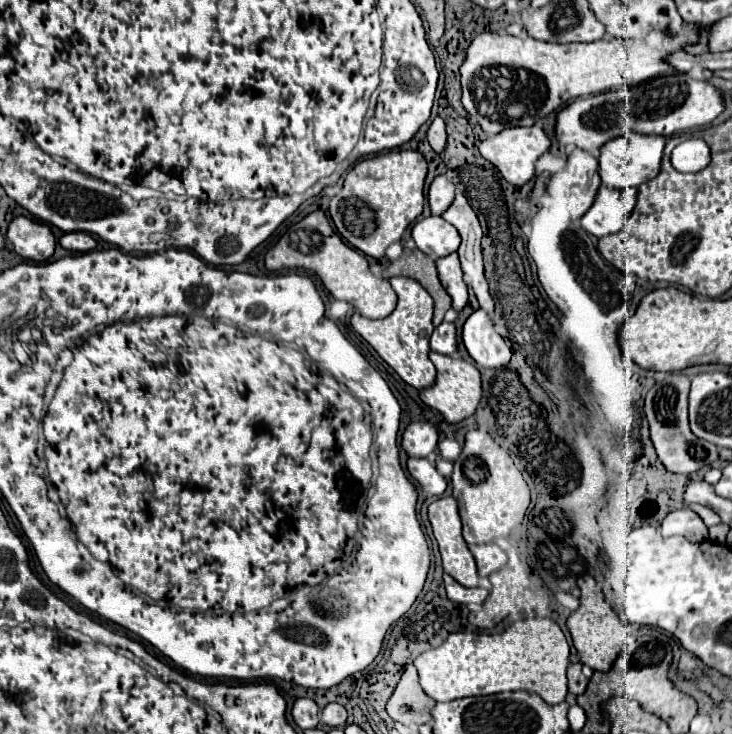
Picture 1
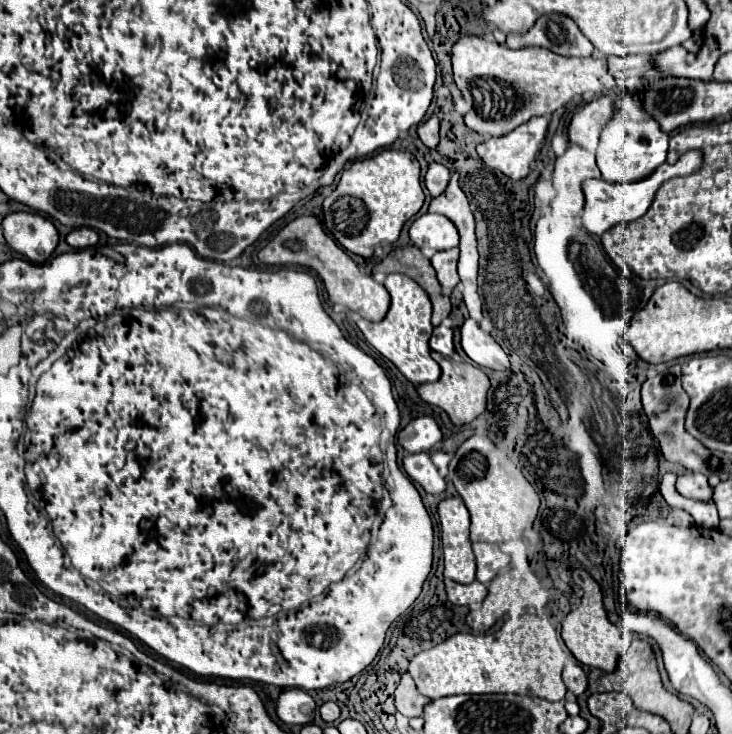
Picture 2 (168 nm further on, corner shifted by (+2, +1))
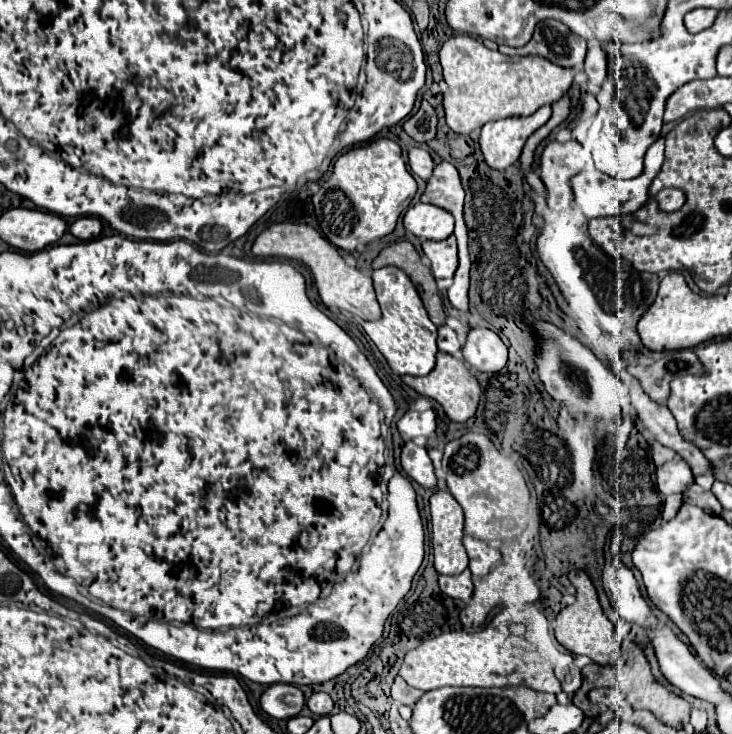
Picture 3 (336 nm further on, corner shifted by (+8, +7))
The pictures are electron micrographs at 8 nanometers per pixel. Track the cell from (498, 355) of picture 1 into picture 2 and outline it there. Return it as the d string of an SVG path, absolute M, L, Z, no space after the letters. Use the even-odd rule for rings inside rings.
M466 319L460 327L460 343L464 353L480 367L488 369L508 369L510 361L504 349L488 335L484 333L474 319Z

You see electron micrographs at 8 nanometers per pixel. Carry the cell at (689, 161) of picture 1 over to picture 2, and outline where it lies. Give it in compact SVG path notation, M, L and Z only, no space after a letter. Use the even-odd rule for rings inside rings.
M696 149L696 151L686 151L674 165L662 163L648 179L636 181L636 183L608 183L604 179L588 179L584 183L584 195L586 195L586 205L584 205L584 213L582 213L584 227L594 235L602 235L604 231L612 229L618 223L636 221L638 217L642 217L648 211L648 207L654 199L656 187L660 187L662 181L666 181L670 177L690 175L702 167L702 161L704 161L704 155Z

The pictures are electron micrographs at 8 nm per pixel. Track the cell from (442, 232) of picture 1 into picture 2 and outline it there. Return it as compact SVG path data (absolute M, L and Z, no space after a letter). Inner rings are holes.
M420 215L410 227L410 241L416 247L430 247L434 251L446 251L458 247L456 227L444 215Z

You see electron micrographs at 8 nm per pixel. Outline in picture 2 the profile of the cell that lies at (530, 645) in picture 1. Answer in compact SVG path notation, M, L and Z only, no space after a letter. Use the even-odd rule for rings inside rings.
M522 615L508 619L496 633L470 635L456 633L436 647L418 653L408 667L416 687L428 699L460 694L516 694L542 697L546 701L564 699L562 667L566 653L556 629L546 617Z

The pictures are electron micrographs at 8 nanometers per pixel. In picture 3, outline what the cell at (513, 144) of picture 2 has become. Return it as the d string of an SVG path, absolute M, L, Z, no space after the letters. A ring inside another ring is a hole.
M552 105L540 107L528 117L510 117L486 123L480 133L480 149L492 169L506 169L516 163L526 139L552 115Z

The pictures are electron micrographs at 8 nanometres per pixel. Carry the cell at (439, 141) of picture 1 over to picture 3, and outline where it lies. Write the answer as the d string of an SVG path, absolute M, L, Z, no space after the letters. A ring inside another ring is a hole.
M428 101L420 103L420 109L406 119L404 131L416 141L416 143L428 143L436 137L436 111Z

